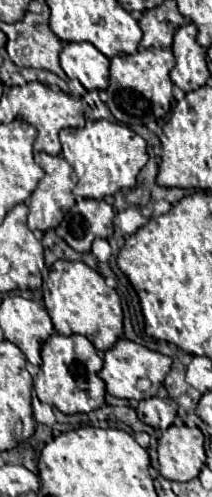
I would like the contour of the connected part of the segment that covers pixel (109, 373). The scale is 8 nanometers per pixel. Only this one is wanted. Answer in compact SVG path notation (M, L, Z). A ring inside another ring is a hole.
M119 340L111 350L105 352L105 364L99 372L99 376L105 380L107 384L107 392L115 398L135 398L135 400L143 400L143 398L151 398L157 394L157 390L161 388L167 372L171 368L171 358L169 356L159 354L145 346L139 346L131 340ZM141 378L149 378L151 380L151 390L149 392L141 392L137 390L137 380Z

